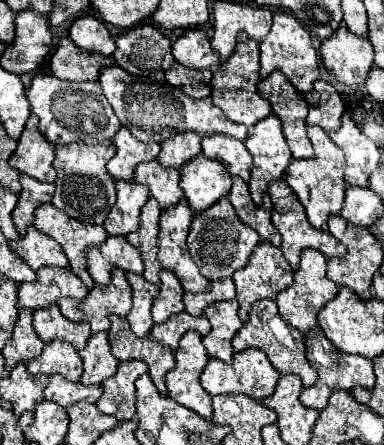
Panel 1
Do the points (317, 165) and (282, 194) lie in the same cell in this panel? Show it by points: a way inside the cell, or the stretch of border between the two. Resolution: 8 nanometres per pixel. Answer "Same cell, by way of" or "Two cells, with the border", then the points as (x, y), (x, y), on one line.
Two cells, with the border (284, 178), (290, 185), (290, 188), (296, 193), (302, 206), (304, 206), (310, 224), (316, 230), (327, 231)

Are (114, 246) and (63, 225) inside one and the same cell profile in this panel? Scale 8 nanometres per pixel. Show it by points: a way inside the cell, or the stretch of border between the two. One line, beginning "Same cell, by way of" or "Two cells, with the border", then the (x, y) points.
Two cells, with the border (95, 283), (92, 275), (88, 272), (85, 251), (88, 248), (100, 246), (109, 235)

